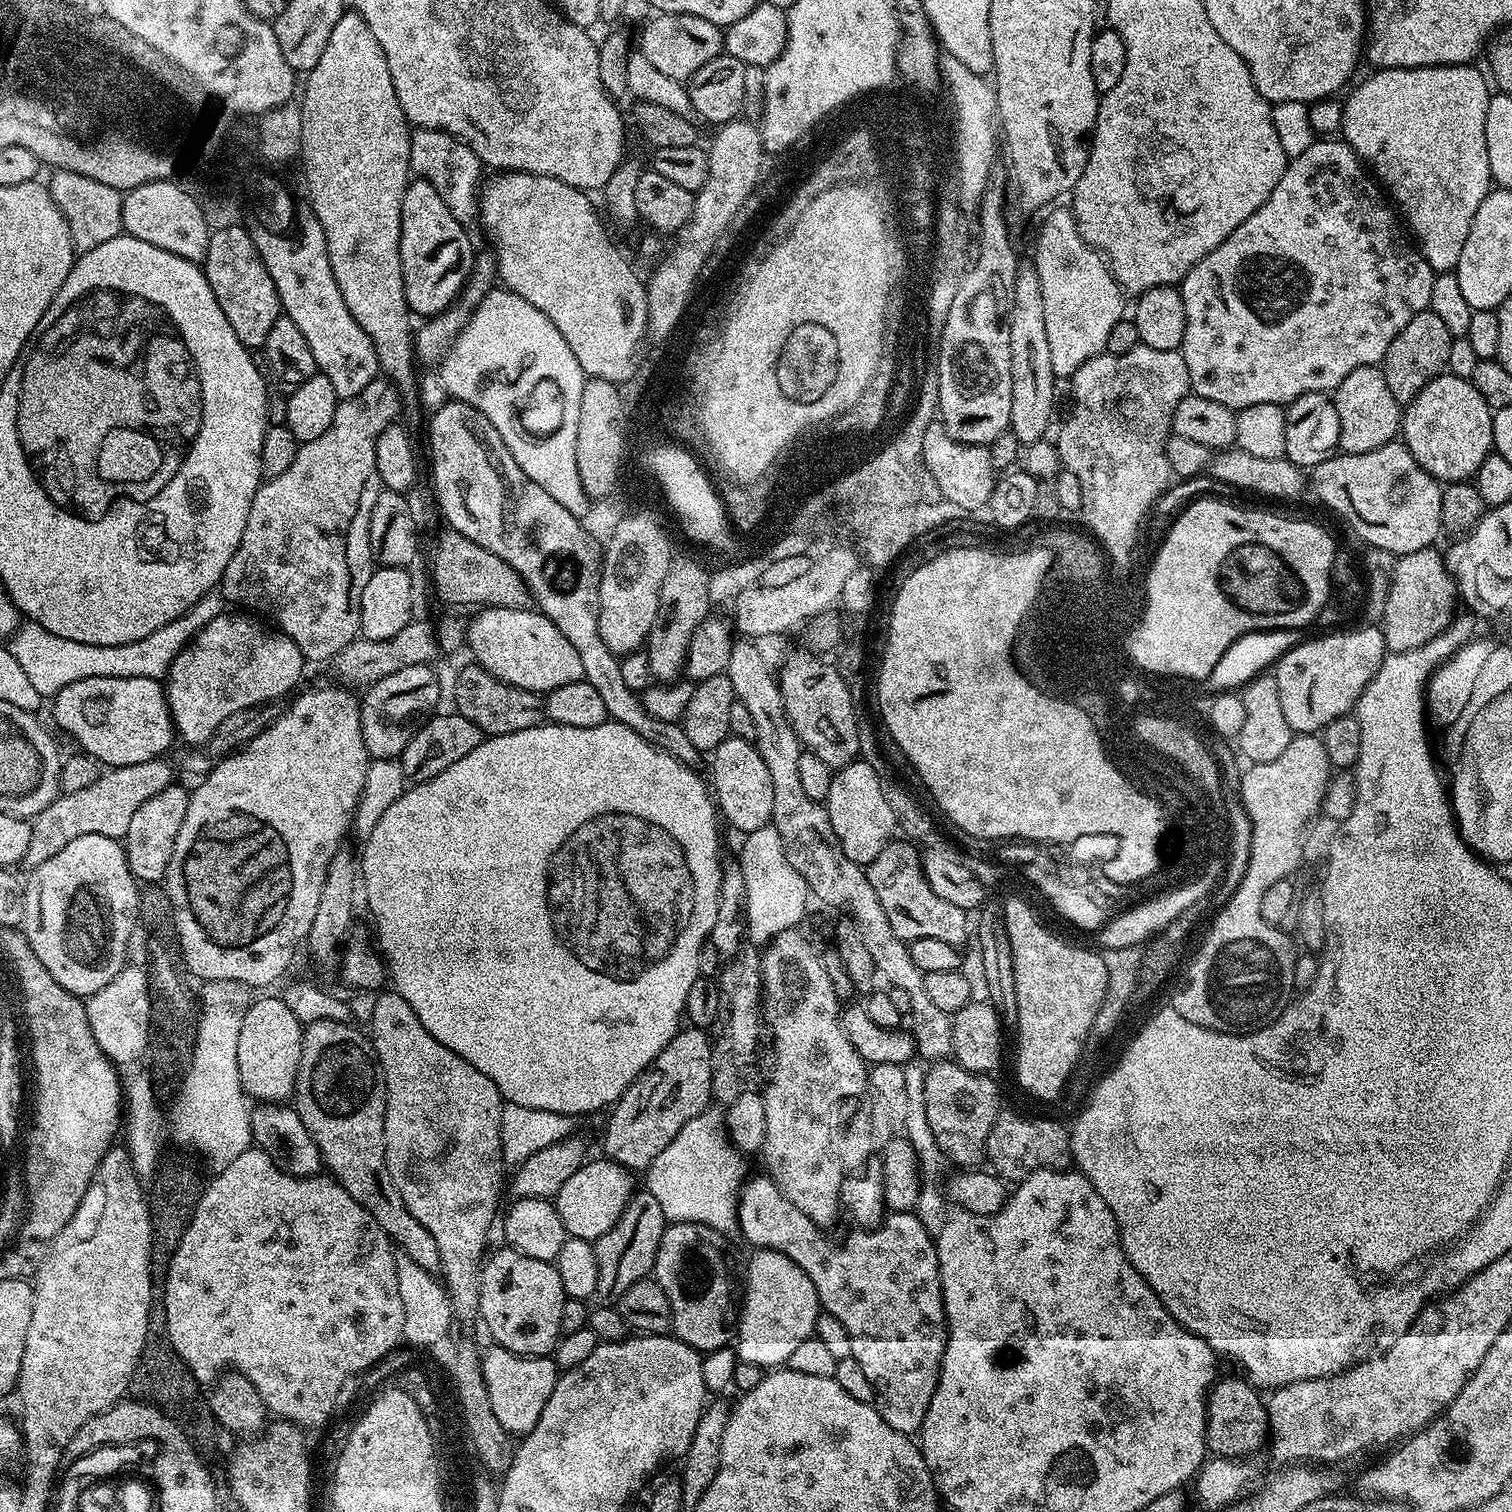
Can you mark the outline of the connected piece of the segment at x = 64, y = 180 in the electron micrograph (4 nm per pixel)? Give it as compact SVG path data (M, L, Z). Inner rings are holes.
M53 171L51 175L52 177L47 177L46 180L48 193L54 198L58 210L62 210L70 226L70 234L77 253L83 254L94 250L94 246L102 246L102 242L110 242L110 238L124 232L122 222L124 197L117 188L106 186L106 182L98 182L94 178L86 178L86 174Z

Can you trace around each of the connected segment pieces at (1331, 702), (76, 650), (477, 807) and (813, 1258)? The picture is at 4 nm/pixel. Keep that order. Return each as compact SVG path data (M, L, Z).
M1376 626L1363 627L1356 628L1353 632L1336 632L1333 636L1322 637L1321 640L1305 639L1280 657L1274 668L1278 682L1278 702L1282 702L1282 715L1293 733L1319 733L1328 723L1334 722L1340 716L1349 715L1355 709L1362 690L1366 690L1370 678L1378 674L1386 655L1383 631Z
M213 590L202 598L198 598L198 602L194 602L194 606L190 606L190 610L186 610L178 618L174 618L174 622L166 622L166 626L162 626L162 630L154 630L154 634L146 634L146 638L138 638L138 642L130 642L122 646L90 646L90 642L74 642L70 638L58 638L58 634L50 634L50 630L26 622L16 633L12 634L6 646L12 651L18 666L22 666L26 678L34 685L34 690L38 690L40 697L54 698L62 690L66 690L66 686L70 686L70 682L82 682L82 678L154 678L163 681L179 652L191 643L204 626L209 625L214 618L218 618L225 612L226 601L223 595L219 591Z
M545 722L530 730L518 730L518 734L487 737L478 746L474 746L474 750L466 754L466 758L458 758L454 766L446 766L442 774L421 784L405 787L403 794L394 802L394 806L390 806L390 810L386 810L386 814L378 818L378 826L374 826L372 833L363 841L364 856L362 852L358 860L358 872L362 877L363 895L364 892L368 895L368 908L372 911L373 922L376 923L376 936L380 939L378 948L382 953L390 984L392 980L391 987L409 1002L411 1010L430 1035L433 1035L442 1046L449 1047L466 1062L470 1062L475 1070L480 1070L482 1074L486 1074L487 1078L492 1079L507 1103L530 1106L534 1110L550 1110L554 1114L566 1114L573 1118L579 1118L583 1112L596 1112L604 1107L607 1109L615 1105L624 1091L651 1066L654 1058L658 1058L658 1054L662 1054L662 1050L666 1050L666 1046L676 1037L676 1033L681 1031L686 994L690 994L690 986L694 986L694 982L700 977L700 951L704 944L709 943L714 930L714 918L718 918L722 871L721 821L718 819L718 809L705 777L703 780L696 771L695 767L683 764L670 753L663 752L661 748L646 742L646 738L634 734L634 730L615 722L593 728L575 728Z
M760 1174L757 1180L745 1179L736 1201L736 1222L739 1235L744 1235L753 1244L753 1249L769 1248L781 1252L790 1258L790 1262L806 1270L806 1278L814 1282L821 1309L846 1326L852 1356L858 1366L862 1366L866 1378L870 1378L870 1386L874 1386L874 1406L878 1414L882 1414L882 1422L904 1436L919 1433L930 1398L934 1398L938 1386L942 1358L948 1345L948 1320L944 1317L936 1241L922 1226L915 1211L889 1211L876 1228L853 1230L844 1244L835 1244L823 1227L798 1210L794 1202L787 1200L773 1180Z

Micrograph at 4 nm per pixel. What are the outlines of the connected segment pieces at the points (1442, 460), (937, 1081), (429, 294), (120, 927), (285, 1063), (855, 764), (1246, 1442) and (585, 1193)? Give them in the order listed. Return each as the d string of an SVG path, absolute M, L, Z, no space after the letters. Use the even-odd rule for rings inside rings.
M1441 374L1427 384L1402 412L1402 443L1434 479L1455 482L1475 477L1478 466L1493 451L1493 409L1474 390L1471 380Z
M951 1059L937 1060L925 1074L925 1106L927 1121L934 1138L948 1162L960 1170L983 1165L988 1150L988 1135L1000 1117L1000 1088L991 1075L971 1072Z
M413 179L402 198L400 261L404 293L417 317L431 318L453 305L472 272L474 249L469 229L463 228L430 182Z
M82 834L82 838L74 838L70 846L62 846L54 858L31 869L29 876L32 877L24 884L22 931L25 938L34 954L38 954L38 962L54 974L62 987L81 998L93 996L126 967L127 942L140 915L140 888L128 869L123 843L102 834Z
M279 995L264 996L243 1009L238 1030L236 1065L245 1093L253 1101L276 1106L293 1095L296 1076L300 1073L300 1055L304 1028Z
M861 758L851 760L833 775L826 801L830 826L834 830L836 841L840 843L846 858L861 866L874 862L874 858L882 854L887 844L892 843L897 831L894 813L882 794L880 775L879 771Z
M1236 1376L1217 1379L1208 1392L1206 1448L1220 1458L1252 1458L1248 1456L1254 1455L1270 1440L1268 1409L1265 1401L1260 1401L1261 1393L1247 1379Z
M589 1159L581 1168L574 1170L574 1174L562 1182L562 1190L558 1190L554 1198L558 1218L562 1218L562 1226L566 1226L571 1238L596 1241L606 1234L606 1230L610 1230L610 1226L614 1226L614 1222L618 1222L622 1210L634 1194L633 1173L613 1160L599 1159Z

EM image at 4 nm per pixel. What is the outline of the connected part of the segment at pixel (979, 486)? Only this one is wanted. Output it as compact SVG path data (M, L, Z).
M933 422L922 434L922 446L918 450L922 468L942 490L944 498L969 510L983 509L998 479L998 470L990 458L988 448L983 444L963 444L944 429L944 425Z

